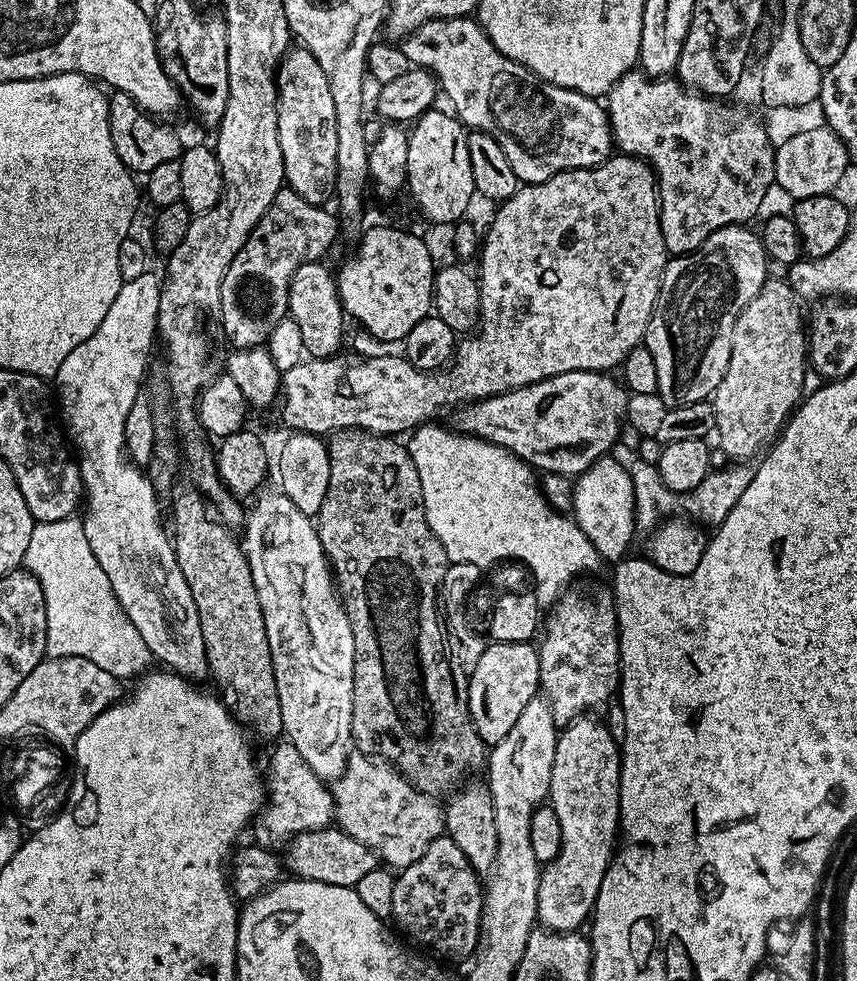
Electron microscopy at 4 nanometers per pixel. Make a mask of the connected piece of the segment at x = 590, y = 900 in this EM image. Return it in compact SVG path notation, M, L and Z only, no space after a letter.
M585 714L577 720L563 725L562 731L556 737L556 749L554 750L554 770L550 770L550 806L554 814L558 814L558 823L562 825L562 850L558 850L558 858L543 865L540 869L540 881L538 882L538 906L536 907L536 919L549 932L575 932L585 927L586 921L591 917L598 898L598 890L602 886L602 878L610 866L614 855L614 849L618 844L618 833L620 831L620 753L621 745L612 737L612 732L600 720L595 720L595 715Z

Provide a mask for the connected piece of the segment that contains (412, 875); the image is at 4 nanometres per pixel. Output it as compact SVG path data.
M446 834L430 842L430 846L426 846L426 854L422 854L418 862L399 869L396 876L391 919L396 920L395 927L413 945L416 943L429 948L424 950L433 957L467 961L480 943L480 915L483 909L481 877L472 869L462 849Z

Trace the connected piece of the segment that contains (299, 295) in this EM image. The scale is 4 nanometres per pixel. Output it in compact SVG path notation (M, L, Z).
M309 262L298 266L294 278L290 282L290 294L288 295L288 316L298 322L298 331L302 333L302 346L309 357L318 360L327 360L329 356L335 356L341 351L340 343L344 340L344 320L346 313L340 304L340 295L336 289L336 277L333 269L327 268L324 262Z

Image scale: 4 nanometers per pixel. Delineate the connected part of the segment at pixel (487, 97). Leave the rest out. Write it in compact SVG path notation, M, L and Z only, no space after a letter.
M455 16L449 20L426 22L403 37L402 49L409 65L426 68L436 77L439 91L448 95L451 111L465 128L490 134L494 142L502 146L517 181L541 184L554 174L575 168L592 168L613 155L608 109L599 99L546 82L526 66L506 58L506 54L499 52L494 42L490 42L484 27L475 19Z

